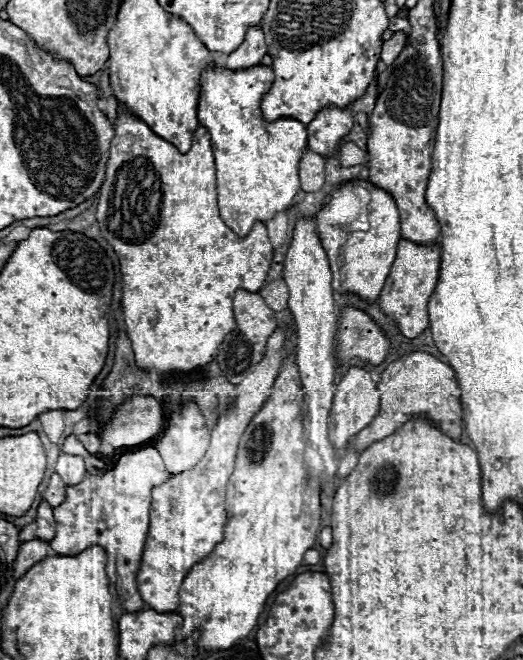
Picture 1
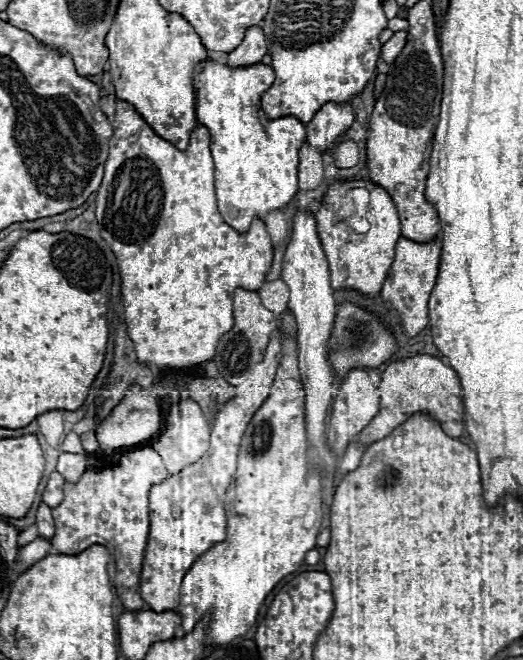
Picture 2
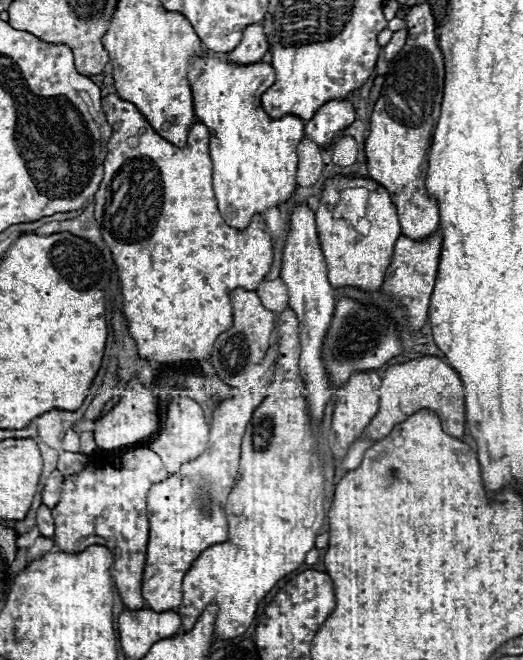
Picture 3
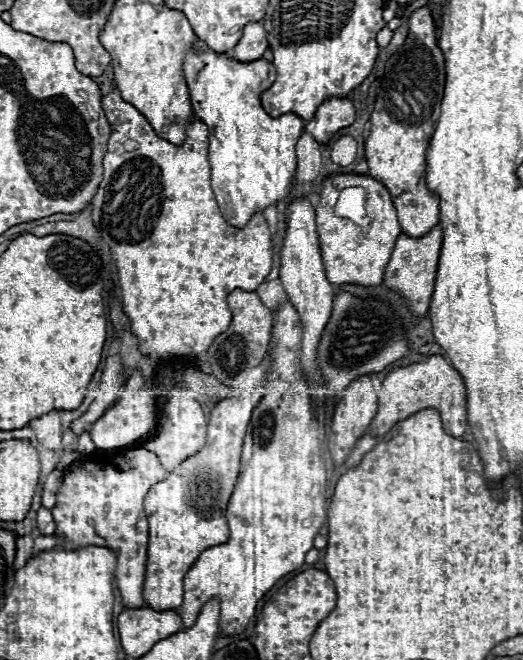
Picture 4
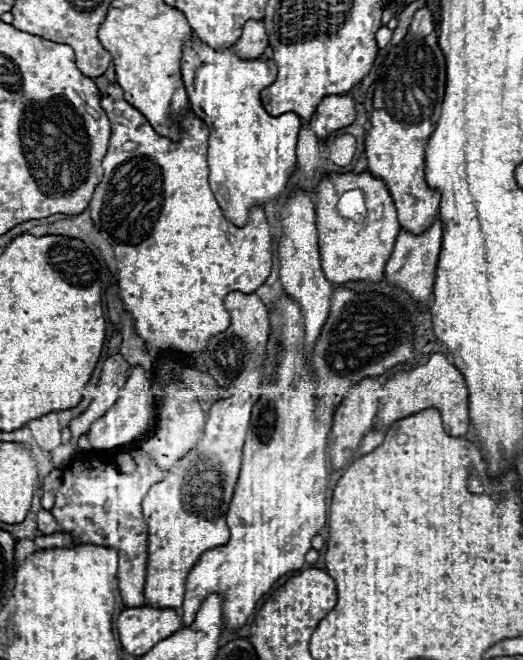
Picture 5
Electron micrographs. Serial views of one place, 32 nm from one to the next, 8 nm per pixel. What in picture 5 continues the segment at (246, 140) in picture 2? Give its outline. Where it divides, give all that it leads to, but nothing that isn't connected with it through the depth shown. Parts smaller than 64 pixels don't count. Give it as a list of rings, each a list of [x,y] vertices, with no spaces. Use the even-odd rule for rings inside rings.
[[[190,38],[184,44],[180,70],[182,70],[182,80],[186,86],[186,94],[188,94],[192,112],[198,118],[202,118],[206,122],[206,126],[210,128],[208,172],[210,172],[212,192],[214,192],[224,216],[232,224],[244,226],[246,218],[248,218],[248,210],[254,204],[266,204],[286,192],[288,170],[292,170],[296,164],[296,140],[298,140],[302,120],[292,112],[286,112],[280,116],[270,116],[260,102],[260,92],[276,80],[274,60],[268,60],[268,58],[242,60],[232,48],[216,50],[198,38]]]

